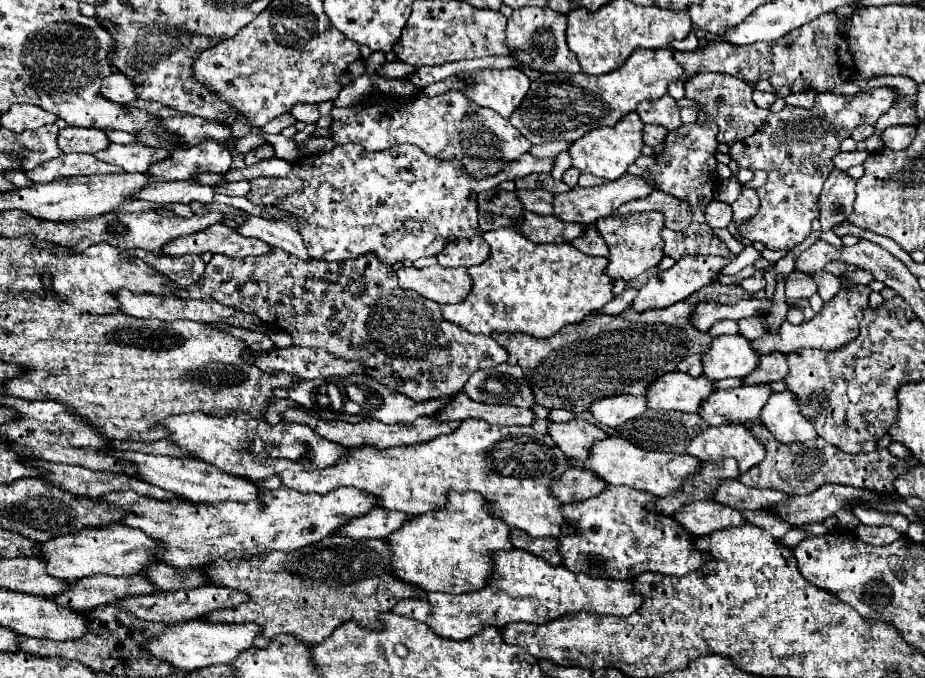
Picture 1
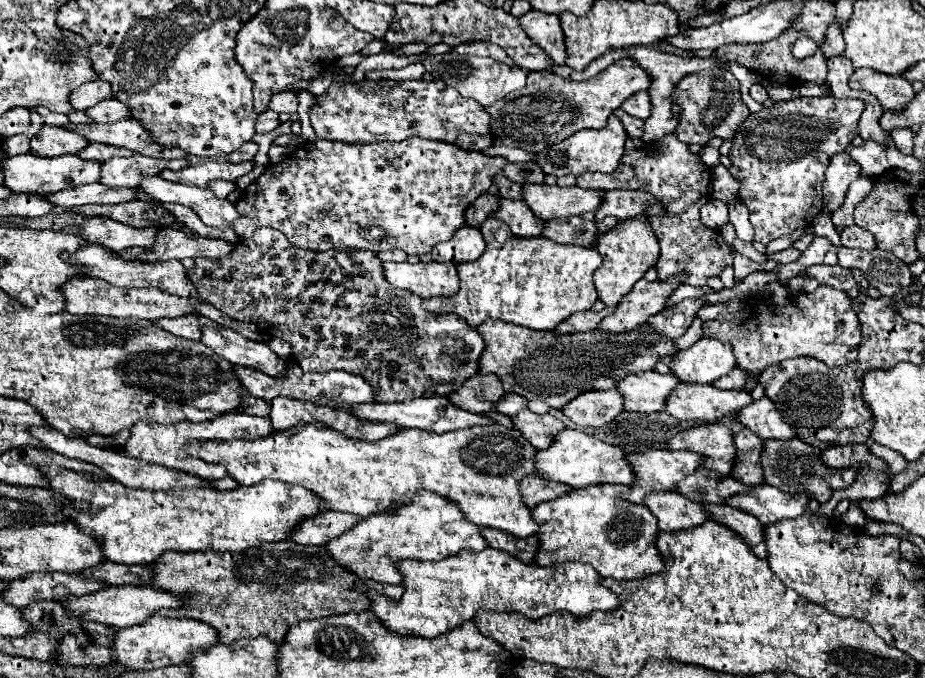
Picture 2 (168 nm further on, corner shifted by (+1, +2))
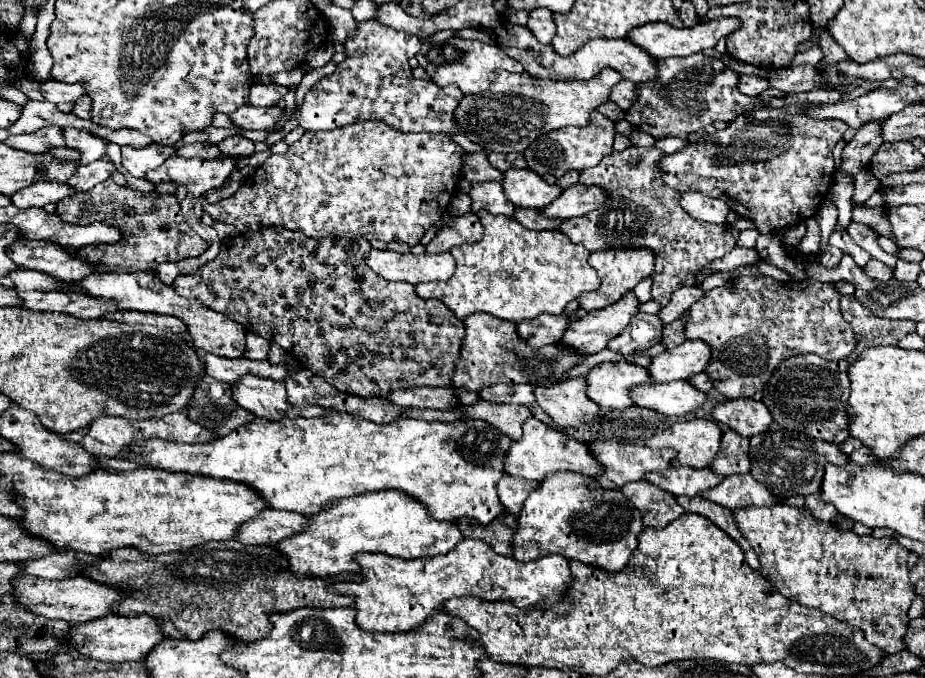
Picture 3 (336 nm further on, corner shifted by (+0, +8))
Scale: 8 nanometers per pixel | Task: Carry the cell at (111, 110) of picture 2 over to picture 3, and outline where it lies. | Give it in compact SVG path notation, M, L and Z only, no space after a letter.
M81 96L81 100L75 102L75 108L73 108L73 114L89 120L91 118L91 106L93 106L93 100L89 96Z

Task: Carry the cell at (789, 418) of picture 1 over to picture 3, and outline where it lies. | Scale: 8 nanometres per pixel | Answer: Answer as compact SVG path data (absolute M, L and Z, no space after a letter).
M753 398L727 400L713 410L713 418L747 438L765 432L773 422L769 408Z

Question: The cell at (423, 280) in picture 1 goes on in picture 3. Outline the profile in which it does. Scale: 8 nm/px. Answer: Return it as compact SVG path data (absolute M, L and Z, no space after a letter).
M371 250L367 264L385 280L395 282L445 282L455 272L455 260L447 254L399 254L389 250Z

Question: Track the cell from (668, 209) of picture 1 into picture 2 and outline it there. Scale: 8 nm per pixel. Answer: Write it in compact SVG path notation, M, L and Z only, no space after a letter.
M606 190L604 202L600 204L600 210L588 212L582 218L584 220L600 220L604 216L616 216L620 220L626 220L626 218L638 216L640 208L644 208L652 216L664 214L660 202L656 202L648 192L642 192L642 190Z

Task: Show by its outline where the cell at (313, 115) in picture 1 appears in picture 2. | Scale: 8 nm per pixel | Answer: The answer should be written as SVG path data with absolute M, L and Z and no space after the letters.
M280 92L280 94L272 94L270 98L270 110L274 112L296 112L298 110L298 100L296 100L296 94L294 92Z

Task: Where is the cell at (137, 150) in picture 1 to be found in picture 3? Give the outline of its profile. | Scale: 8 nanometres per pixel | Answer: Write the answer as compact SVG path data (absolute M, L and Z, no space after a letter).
M63 128L63 132L65 132L67 146L81 152L81 164L91 164L93 160L99 160L101 156L105 156L105 148L109 144L107 140L95 138L93 134L81 132L75 128Z

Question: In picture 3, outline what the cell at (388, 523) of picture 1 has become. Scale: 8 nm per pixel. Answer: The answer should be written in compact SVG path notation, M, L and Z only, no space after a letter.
M269 510L241 526L237 540L243 544L277 544L293 534L301 532L309 524L311 516L287 510Z

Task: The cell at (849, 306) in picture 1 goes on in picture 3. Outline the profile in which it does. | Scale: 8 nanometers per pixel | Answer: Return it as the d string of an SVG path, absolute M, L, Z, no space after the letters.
M769 276L765 278L735 278L729 280L721 288L709 290L699 302L695 302L689 312L689 322L685 326L687 340L703 340L713 348L713 358L709 362L707 374L713 378L715 388L727 398L751 398L757 390L761 390L773 370L787 358L797 354L817 354L823 360L843 360L847 358L855 346L857 338L851 324L845 322L841 308L839 308L841 294L837 292L835 284L823 284L813 278L805 278L803 282L777 282Z

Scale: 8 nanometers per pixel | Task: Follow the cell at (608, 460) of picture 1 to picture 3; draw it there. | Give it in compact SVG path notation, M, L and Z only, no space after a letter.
M531 418L525 422L523 438L513 442L513 448L509 450L509 460L505 460L505 472L511 476L541 482L541 480L545 480L547 474L555 474L555 472L579 472L585 476L597 476L597 474L605 472L605 466L601 466L597 462L597 458L593 458L587 442L575 440L575 438L539 422L537 418Z

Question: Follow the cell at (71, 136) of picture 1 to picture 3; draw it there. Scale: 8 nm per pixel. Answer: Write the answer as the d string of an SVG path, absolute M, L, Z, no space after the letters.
M47 126L47 128L41 128L37 132L31 132L31 134L9 136L5 140L5 144L11 146L11 148L17 148L17 150L25 150L25 152L37 154L37 152L49 152L51 148L65 146L65 138L63 138L61 128Z

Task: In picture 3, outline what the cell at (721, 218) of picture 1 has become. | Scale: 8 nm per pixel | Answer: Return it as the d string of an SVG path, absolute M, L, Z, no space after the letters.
M687 192L681 196L681 206L683 210L703 222L725 222L727 214L729 214L729 206L725 204L725 200L719 198L711 198L711 196L703 196L701 192Z

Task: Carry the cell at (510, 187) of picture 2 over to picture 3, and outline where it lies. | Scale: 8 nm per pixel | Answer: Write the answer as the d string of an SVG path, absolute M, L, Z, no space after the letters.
M467 154L463 160L463 176L469 182L501 182L503 172L493 168L487 160L487 154Z

